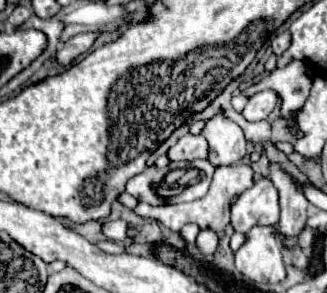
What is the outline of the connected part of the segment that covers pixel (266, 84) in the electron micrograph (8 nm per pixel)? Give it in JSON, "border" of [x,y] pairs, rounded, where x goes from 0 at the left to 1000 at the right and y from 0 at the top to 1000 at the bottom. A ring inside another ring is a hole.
{"border":[[[902,205],[902,212],[884,212],[872,232],[841,232],[823,259],[798,266],[792,280],[755,300],[725,300],[713,328],[761,334],[810,300],[835,300],[859,321],[859,396],[884,416],[902,416],[902,389],[927,369],[945,328],[951,266],[933,246],[933,218]]]}

